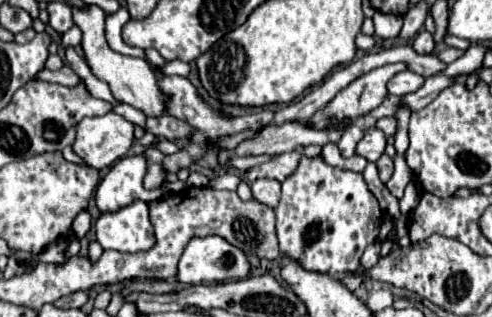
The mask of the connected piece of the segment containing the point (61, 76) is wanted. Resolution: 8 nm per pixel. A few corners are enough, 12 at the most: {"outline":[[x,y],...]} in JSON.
{"outline":[[69,64],[43,70],[37,78],[69,88],[81,82]]}

